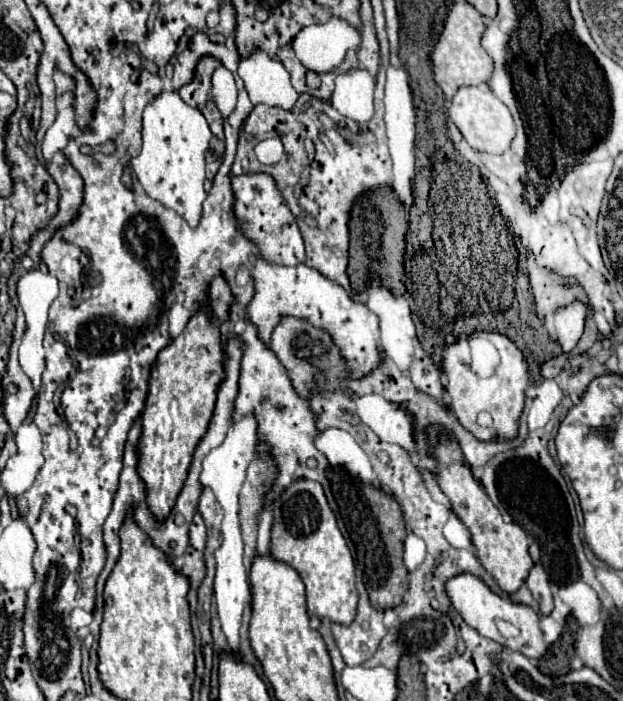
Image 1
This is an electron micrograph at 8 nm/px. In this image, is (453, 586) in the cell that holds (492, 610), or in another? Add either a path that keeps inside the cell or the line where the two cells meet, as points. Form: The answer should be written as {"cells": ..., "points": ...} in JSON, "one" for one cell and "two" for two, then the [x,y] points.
{"cells":"one","points":[[487,610]]}

